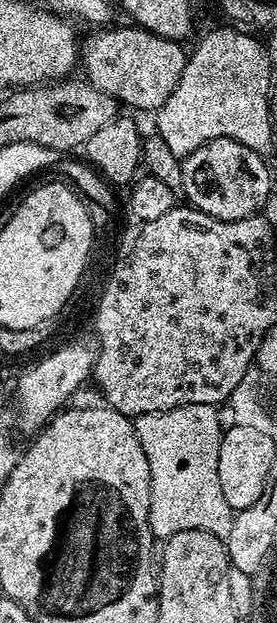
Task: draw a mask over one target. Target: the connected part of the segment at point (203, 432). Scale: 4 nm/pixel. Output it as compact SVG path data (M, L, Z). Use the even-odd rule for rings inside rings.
M189 403L185 407L153 411L134 418L137 439L141 439L145 459L149 459L152 538L166 539L175 533L194 529L226 531L231 526L233 510L225 503L217 477L221 436L219 412L214 405ZM183 497L187 497L187 501L183 501ZM191 497L195 497L195 501L191 501ZM215 497L219 497L219 501L215 501ZM171 509L175 509L175 532L171 525L167 525L167 521L171 521Z

